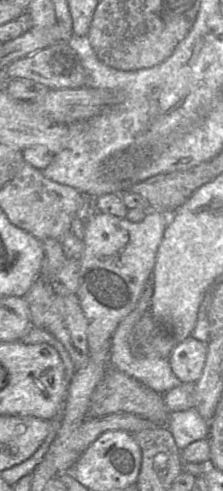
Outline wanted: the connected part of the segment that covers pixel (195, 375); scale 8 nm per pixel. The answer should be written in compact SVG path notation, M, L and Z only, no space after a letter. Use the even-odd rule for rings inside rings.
M189 336L176 343L168 356L168 363L174 375L183 383L195 383L201 376L207 343Z

